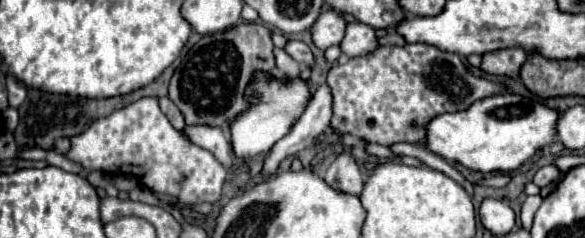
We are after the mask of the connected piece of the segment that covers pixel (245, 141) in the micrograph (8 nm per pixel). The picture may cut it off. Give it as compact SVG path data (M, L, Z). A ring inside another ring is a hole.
M254 75L254 85L246 89L248 99L252 101L252 107L234 119L230 123L230 135L232 135L232 149L240 159L252 159L260 153L268 153L278 139L288 135L292 123L302 115L306 103L310 101L308 83L302 79L294 79L292 83L280 83L276 79L270 79L268 75ZM256 93L256 95L254 95Z

